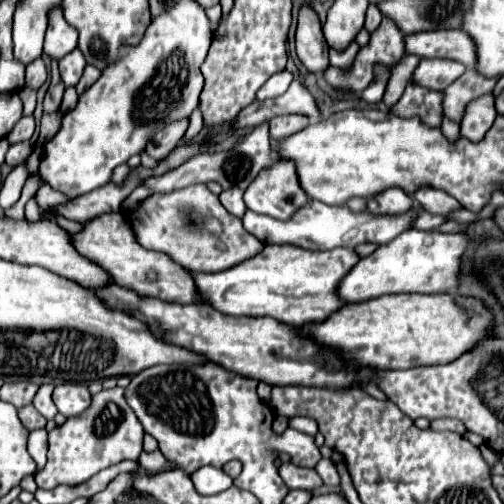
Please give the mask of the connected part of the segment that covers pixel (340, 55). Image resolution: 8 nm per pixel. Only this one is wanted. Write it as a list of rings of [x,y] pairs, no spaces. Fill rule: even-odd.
[[[352,42],[344,52],[330,50],[330,66],[340,68],[340,70],[344,70],[344,72],[348,72],[348,70],[352,68],[352,62],[354,62],[354,58],[356,58],[358,50],[360,50],[360,46],[358,46],[356,42]]]

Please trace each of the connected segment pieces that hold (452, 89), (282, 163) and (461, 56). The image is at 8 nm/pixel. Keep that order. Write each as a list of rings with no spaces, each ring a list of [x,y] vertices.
[[[466,70],[456,82],[452,82],[446,90],[444,90],[444,114],[454,120],[454,122],[462,122],[462,114],[466,110],[466,106],[490,92],[494,88],[498,78],[484,78],[480,74],[476,74],[474,70]]]
[[[274,158],[272,166],[262,170],[262,174],[246,188],[244,202],[256,214],[286,222],[308,202],[308,196],[298,184],[294,164],[290,160]]]
[[[430,30],[430,32],[408,34],[404,36],[404,46],[406,46],[406,54],[414,54],[418,58],[450,58],[450,60],[462,62],[466,68],[476,66],[474,42],[462,30]]]

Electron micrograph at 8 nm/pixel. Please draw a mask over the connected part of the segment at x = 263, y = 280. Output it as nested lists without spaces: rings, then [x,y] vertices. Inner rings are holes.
[[[266,244],[260,254],[254,258],[248,258],[242,262],[242,266],[232,266],[230,270],[222,270],[222,274],[206,274],[198,272],[192,274],[198,290],[198,300],[204,304],[214,306],[222,314],[230,316],[270,316],[282,324],[290,326],[302,326],[308,322],[322,322],[328,318],[332,312],[344,306],[344,302],[338,298],[336,288],[340,280],[352,270],[352,266],[358,262],[358,254],[350,248],[334,248],[326,252],[310,252],[310,250],[300,250],[296,246],[276,246],[276,244]]]

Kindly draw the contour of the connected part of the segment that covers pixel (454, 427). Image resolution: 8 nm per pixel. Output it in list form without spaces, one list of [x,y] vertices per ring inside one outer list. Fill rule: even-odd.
[[[438,418],[438,420],[432,420],[430,428],[434,428],[434,430],[452,430],[452,432],[458,432],[458,434],[466,432],[466,426],[462,422],[458,422],[456,418]]]

